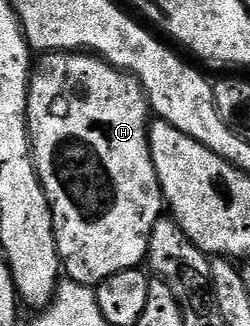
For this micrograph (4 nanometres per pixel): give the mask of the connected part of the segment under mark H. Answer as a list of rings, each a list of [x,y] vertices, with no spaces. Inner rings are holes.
[[[88,51],[47,52],[38,60],[29,78],[27,106],[33,165],[49,200],[64,275],[77,284],[96,286],[119,270],[146,263],[153,227],[166,207],[151,158],[149,100],[137,77]]]

